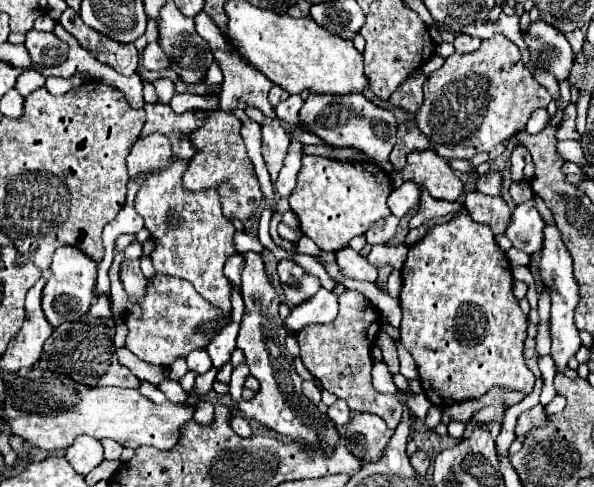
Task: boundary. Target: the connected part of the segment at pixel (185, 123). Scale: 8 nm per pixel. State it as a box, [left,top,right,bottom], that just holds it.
[140,104,198,160]

